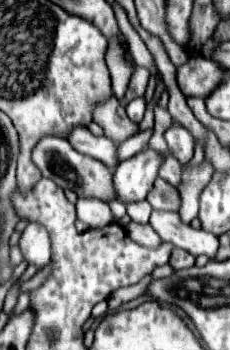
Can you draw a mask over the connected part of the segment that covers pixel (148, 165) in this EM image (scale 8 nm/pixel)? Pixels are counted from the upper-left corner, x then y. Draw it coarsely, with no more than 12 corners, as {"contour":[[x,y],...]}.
{"contour":[[152,148],[114,172],[122,202],[144,200],[164,156]]}

